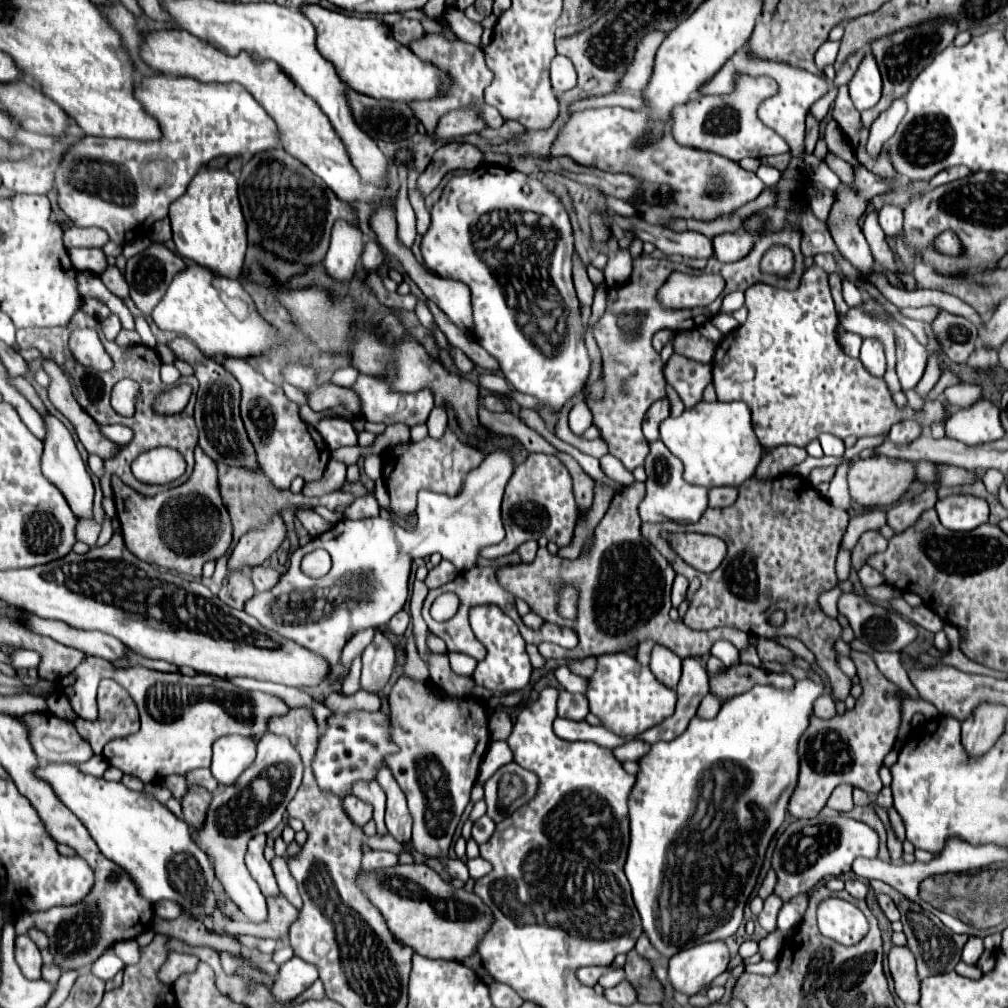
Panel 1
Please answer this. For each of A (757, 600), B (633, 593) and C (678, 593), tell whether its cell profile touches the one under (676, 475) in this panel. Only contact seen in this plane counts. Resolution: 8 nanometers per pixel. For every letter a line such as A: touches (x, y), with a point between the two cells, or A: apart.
A: touches (675, 521)
B: touches (641, 501)
C: apart

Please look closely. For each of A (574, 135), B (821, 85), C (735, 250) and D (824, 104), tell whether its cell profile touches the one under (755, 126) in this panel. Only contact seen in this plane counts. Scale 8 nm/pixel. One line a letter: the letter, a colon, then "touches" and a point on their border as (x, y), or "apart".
A: touches (702, 150)
B: touches (758, 104)
C: apart
D: apart

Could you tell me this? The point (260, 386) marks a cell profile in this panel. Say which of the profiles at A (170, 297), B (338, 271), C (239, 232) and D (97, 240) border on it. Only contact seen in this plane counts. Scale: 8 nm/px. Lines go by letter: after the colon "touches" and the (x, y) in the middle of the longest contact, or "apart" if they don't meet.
A: touches (228, 355)
B: apart
C: apart
D: apart

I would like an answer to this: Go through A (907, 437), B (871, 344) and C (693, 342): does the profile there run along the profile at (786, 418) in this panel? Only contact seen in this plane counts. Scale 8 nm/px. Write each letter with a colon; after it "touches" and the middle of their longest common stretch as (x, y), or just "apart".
A: touches (904, 420)
B: touches (868, 370)
C: touches (714, 353)

